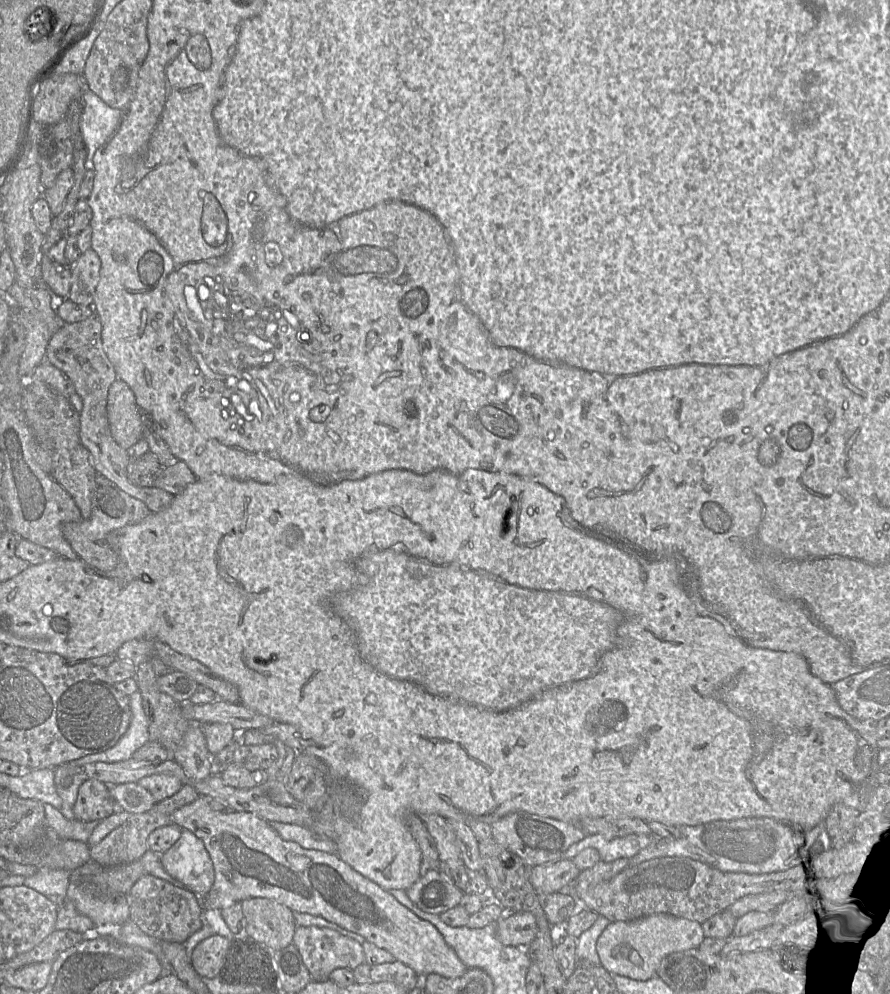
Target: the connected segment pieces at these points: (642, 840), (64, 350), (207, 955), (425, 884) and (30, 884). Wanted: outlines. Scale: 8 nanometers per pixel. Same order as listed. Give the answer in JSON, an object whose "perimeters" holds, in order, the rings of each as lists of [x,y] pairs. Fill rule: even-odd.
{"perimeters":[[[[631,834],[625,837],[607,839],[601,835],[587,835],[583,840],[571,845],[561,860],[572,860],[587,848],[598,851],[601,861],[613,862],[621,858],[632,858],[652,842],[652,835]]],[[[96,313],[89,318],[75,323],[64,323],[58,331],[50,338],[46,348],[46,362],[49,362],[73,383],[76,394],[82,399],[83,406],[80,414],[80,441],[82,445],[90,452],[93,466],[97,473],[103,475],[115,483],[122,491],[128,495],[142,501],[151,513],[160,512],[170,506],[174,495],[158,487],[139,487],[133,485],[127,477],[127,465],[129,463],[129,454],[127,450],[120,447],[112,437],[107,417],[107,397],[111,384],[117,379],[115,369],[104,352],[101,339],[102,325]]],[[[219,934],[212,935],[194,948],[191,954],[191,965],[200,977],[217,977],[231,946],[231,940]]],[[[425,868],[419,879],[406,890],[409,899],[425,912],[441,914],[459,905],[464,892],[437,868]]],[[[38,868],[36,874],[25,877],[23,885],[44,896],[57,896],[57,898],[67,899],[66,893],[71,873],[63,869]]]]}

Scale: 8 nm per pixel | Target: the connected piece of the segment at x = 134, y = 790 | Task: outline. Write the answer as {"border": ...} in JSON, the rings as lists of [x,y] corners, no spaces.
{"border":[[[136,782],[110,785],[110,794],[117,809],[130,814],[144,813],[156,803],[151,793]]]}

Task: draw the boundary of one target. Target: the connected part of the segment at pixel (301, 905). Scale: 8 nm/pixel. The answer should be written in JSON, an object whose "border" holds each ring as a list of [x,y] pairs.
{"border":[[[199,795],[194,802],[171,815],[171,824],[189,830],[203,841],[213,862],[215,878],[210,891],[201,900],[204,910],[221,911],[248,898],[268,898],[287,906],[294,913],[318,915],[361,934],[367,941],[389,951],[395,960],[411,967],[420,977],[435,973],[446,978],[458,978],[466,973],[467,966],[432,923],[419,918],[387,890],[343,862],[337,854],[305,849],[296,842],[284,840],[269,822],[253,813],[214,811],[209,805],[211,799]]]}

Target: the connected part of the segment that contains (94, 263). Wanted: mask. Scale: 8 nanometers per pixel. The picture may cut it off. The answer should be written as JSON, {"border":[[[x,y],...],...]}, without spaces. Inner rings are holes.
{"border":[[[89,248],[70,264],[72,271],[71,288],[68,299],[74,303],[93,306],[94,294],[100,279],[101,260]]]}

